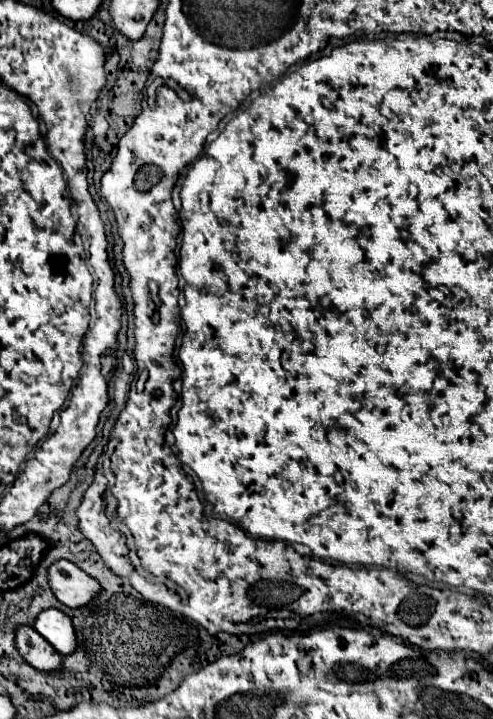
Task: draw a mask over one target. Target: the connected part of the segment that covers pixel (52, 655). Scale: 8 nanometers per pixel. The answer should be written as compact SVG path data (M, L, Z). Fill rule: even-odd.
M20 626L16 630L16 646L20 656L40 672L56 672L64 666L62 654L50 648L50 644L30 626Z

